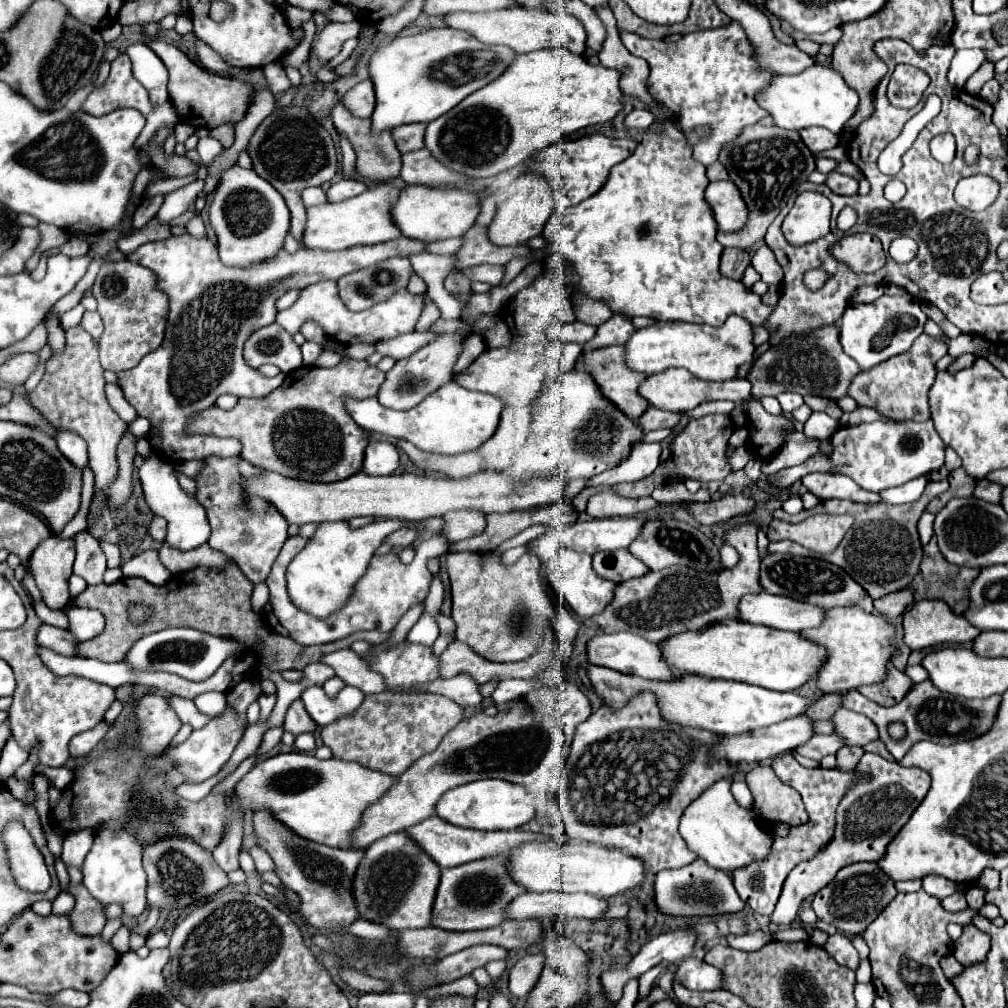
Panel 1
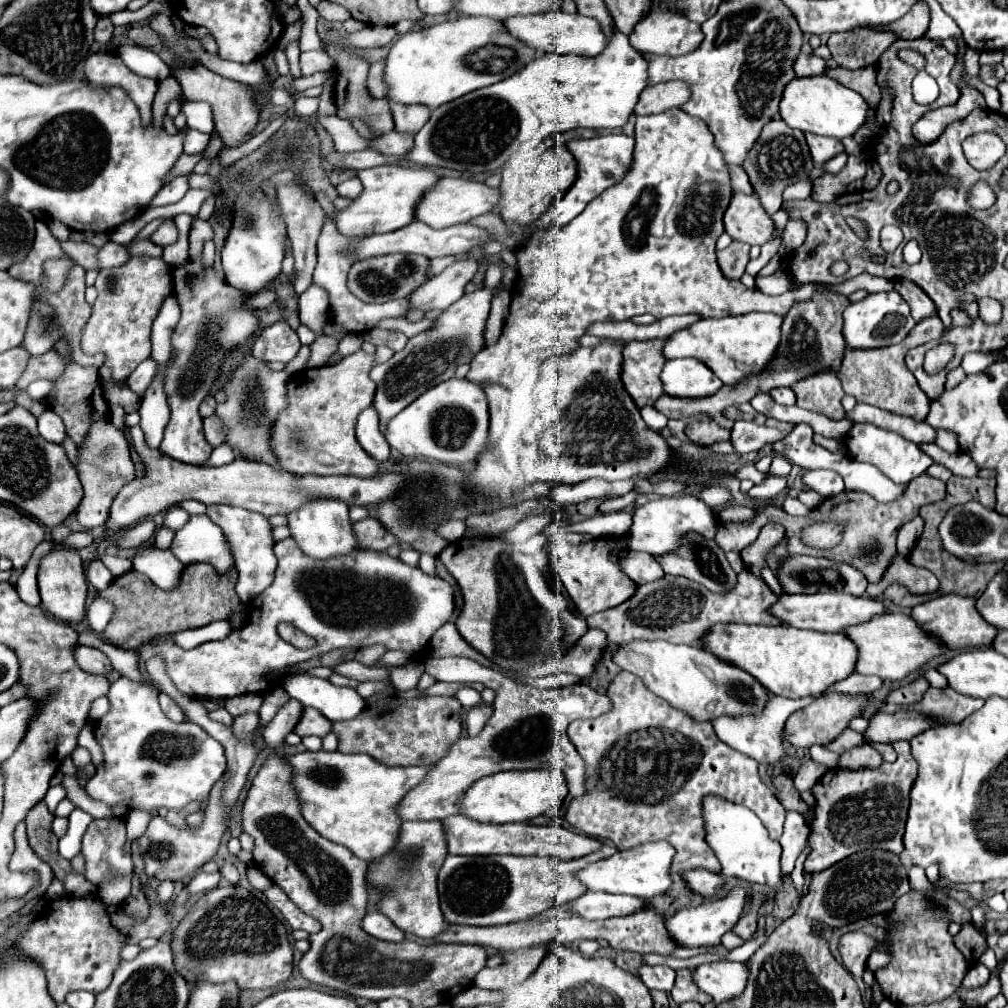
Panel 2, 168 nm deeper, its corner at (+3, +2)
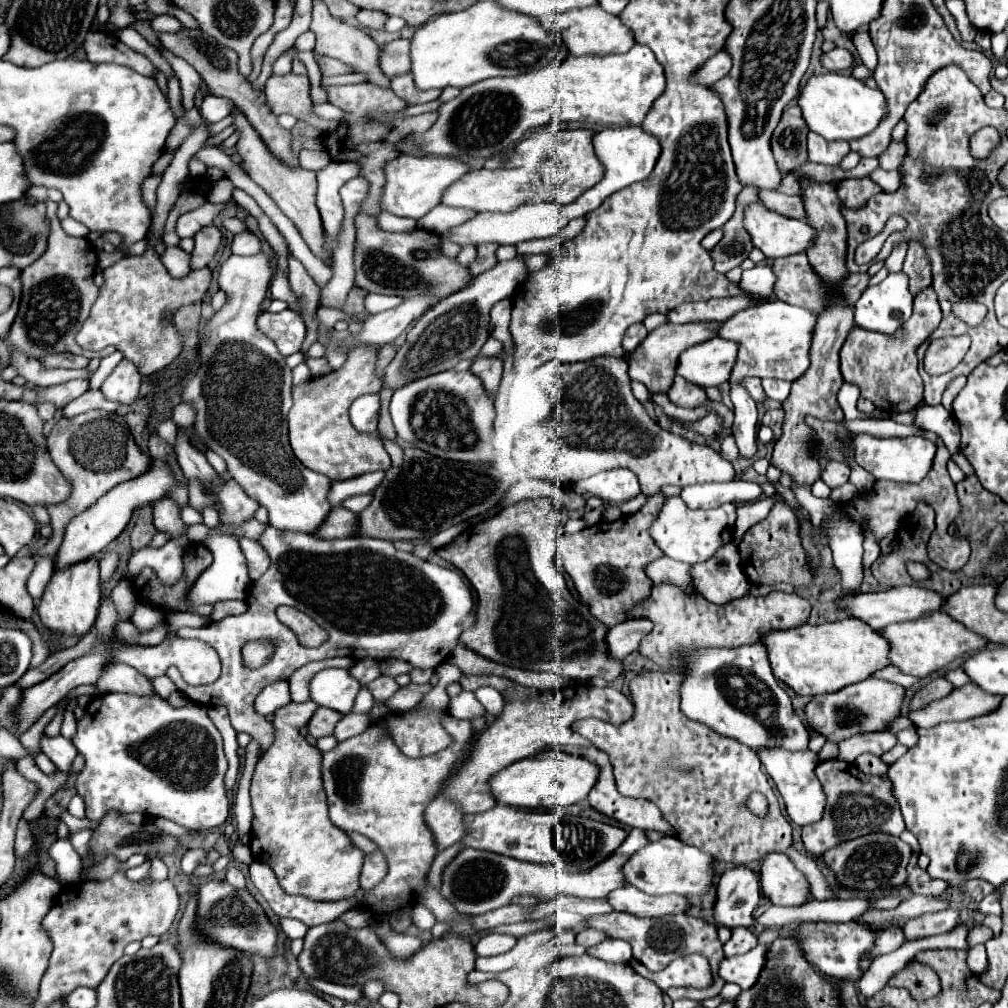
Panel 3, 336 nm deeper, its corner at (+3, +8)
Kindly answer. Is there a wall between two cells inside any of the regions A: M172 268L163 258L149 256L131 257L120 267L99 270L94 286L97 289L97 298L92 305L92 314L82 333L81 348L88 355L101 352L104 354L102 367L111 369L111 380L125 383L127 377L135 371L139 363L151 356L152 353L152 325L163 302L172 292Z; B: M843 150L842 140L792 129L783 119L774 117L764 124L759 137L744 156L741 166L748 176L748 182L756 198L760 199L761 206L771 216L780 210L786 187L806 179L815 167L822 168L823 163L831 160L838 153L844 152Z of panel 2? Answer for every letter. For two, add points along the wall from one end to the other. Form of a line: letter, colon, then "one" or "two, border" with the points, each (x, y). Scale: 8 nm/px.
A: one
B: two, border (804, 132), (806, 145), (815, 166)

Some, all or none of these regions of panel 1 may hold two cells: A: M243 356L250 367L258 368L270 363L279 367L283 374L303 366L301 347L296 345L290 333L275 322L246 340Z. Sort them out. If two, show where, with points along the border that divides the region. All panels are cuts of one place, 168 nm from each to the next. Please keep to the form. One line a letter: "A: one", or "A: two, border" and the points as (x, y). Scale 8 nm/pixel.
A: one

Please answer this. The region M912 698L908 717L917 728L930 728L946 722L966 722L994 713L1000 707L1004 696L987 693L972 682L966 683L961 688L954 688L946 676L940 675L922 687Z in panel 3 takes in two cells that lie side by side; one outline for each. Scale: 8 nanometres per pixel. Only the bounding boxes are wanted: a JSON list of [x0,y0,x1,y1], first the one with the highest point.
[[910,676,954,711],[909,683,1004,728]]

